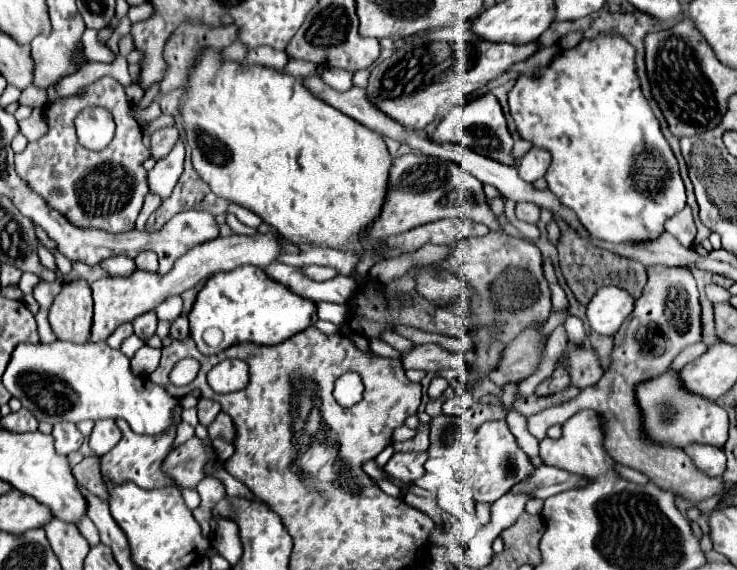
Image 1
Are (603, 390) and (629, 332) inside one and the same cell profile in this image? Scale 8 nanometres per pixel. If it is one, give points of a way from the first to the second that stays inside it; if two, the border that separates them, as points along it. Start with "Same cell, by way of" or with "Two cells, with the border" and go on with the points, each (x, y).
Same cell, by way of (612, 371), (628, 360)

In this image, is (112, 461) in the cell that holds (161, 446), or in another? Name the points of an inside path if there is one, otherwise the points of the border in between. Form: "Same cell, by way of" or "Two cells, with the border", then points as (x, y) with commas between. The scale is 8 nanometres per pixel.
Same cell, by way of (160, 449), (138, 443)

